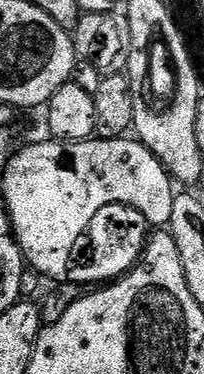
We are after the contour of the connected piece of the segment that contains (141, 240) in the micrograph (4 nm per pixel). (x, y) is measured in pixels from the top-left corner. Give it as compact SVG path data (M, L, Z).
M111 204L102 207L86 234L86 245L90 251L90 263L77 262L68 271L67 280L78 285L102 285L119 280L125 276L136 264L143 252L150 235L150 226L145 216L136 208L126 207L124 204Z

